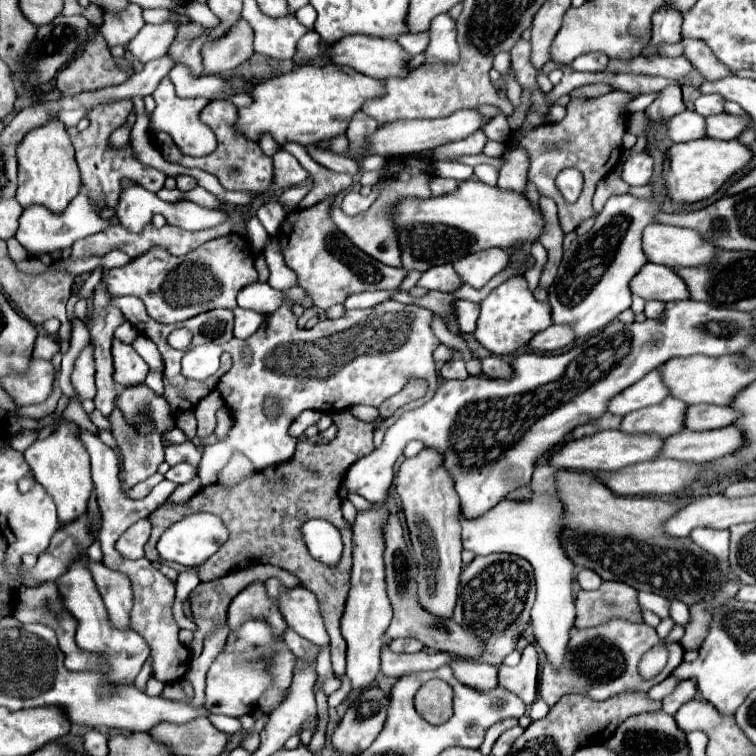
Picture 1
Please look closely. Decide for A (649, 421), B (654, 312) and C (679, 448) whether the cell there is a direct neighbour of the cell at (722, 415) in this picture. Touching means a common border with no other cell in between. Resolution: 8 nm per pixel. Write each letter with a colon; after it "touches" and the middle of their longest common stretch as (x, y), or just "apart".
A: touches (685, 416)
B: apart
C: touches (708, 429)

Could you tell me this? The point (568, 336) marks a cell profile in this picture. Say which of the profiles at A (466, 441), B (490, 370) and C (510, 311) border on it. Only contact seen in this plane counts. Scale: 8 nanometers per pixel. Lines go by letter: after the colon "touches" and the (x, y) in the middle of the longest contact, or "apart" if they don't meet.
A: touches (541, 352)
B: apart
C: touches (539, 331)

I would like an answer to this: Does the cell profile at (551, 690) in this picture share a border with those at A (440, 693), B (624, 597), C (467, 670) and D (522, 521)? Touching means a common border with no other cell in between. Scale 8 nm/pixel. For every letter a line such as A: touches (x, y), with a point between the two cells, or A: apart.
A: apart
B: touches (607, 622)
C: apart
D: touches (565, 656)

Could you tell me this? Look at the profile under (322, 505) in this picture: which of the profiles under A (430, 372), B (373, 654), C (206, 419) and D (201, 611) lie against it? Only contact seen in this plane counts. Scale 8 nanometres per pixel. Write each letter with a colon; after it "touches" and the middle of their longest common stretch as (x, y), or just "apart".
A: touches (277, 463)
B: touches (345, 641)
C: apart
D: touches (255, 564)

